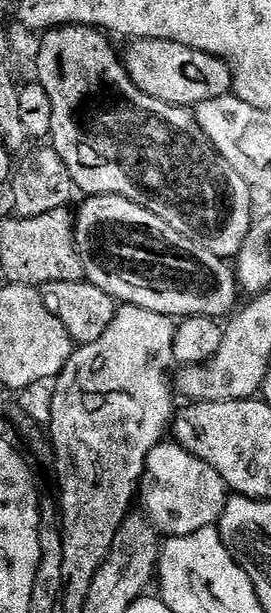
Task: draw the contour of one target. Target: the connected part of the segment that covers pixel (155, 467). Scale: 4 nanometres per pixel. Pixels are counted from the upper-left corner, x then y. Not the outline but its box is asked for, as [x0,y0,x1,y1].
[138,439,230,538]

